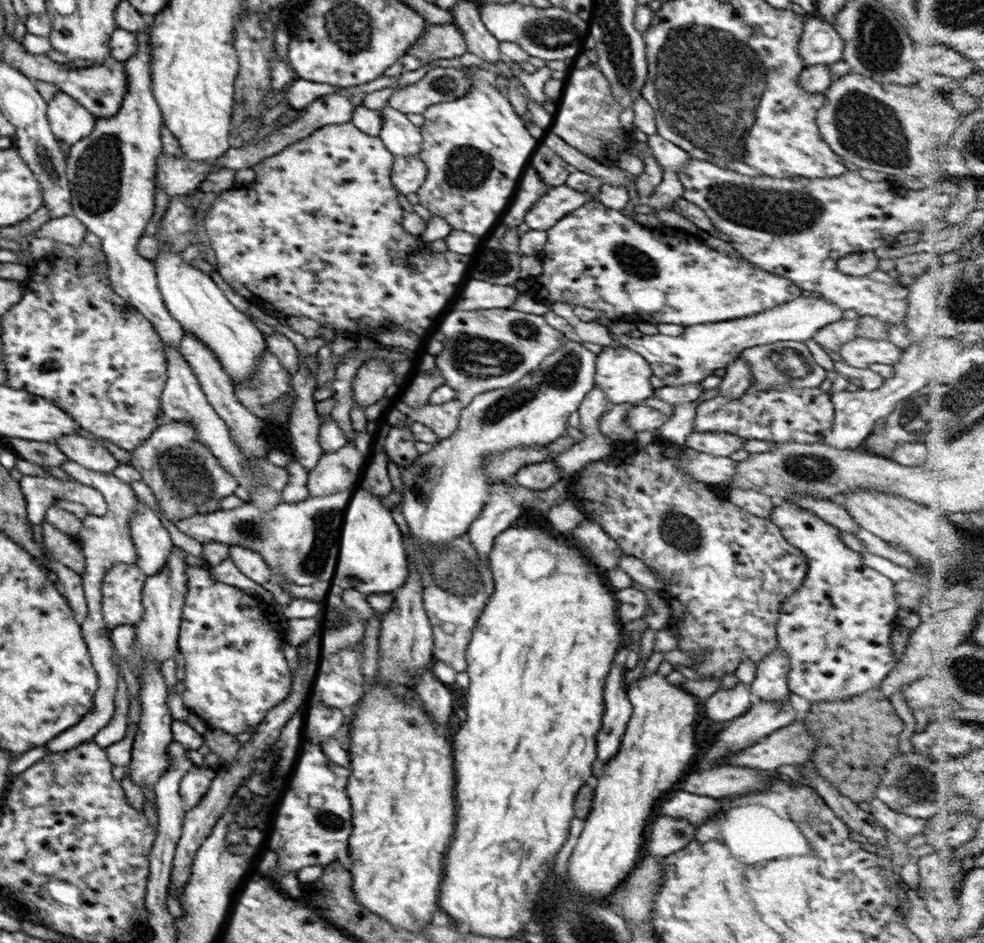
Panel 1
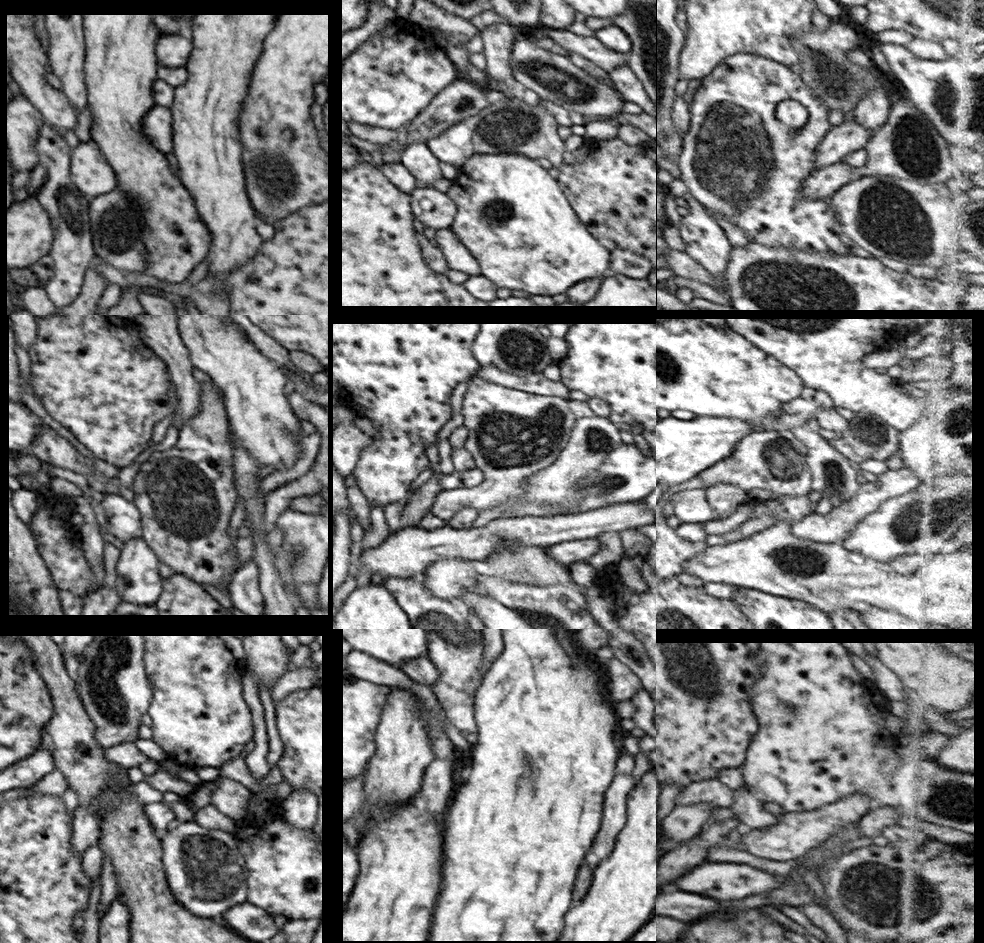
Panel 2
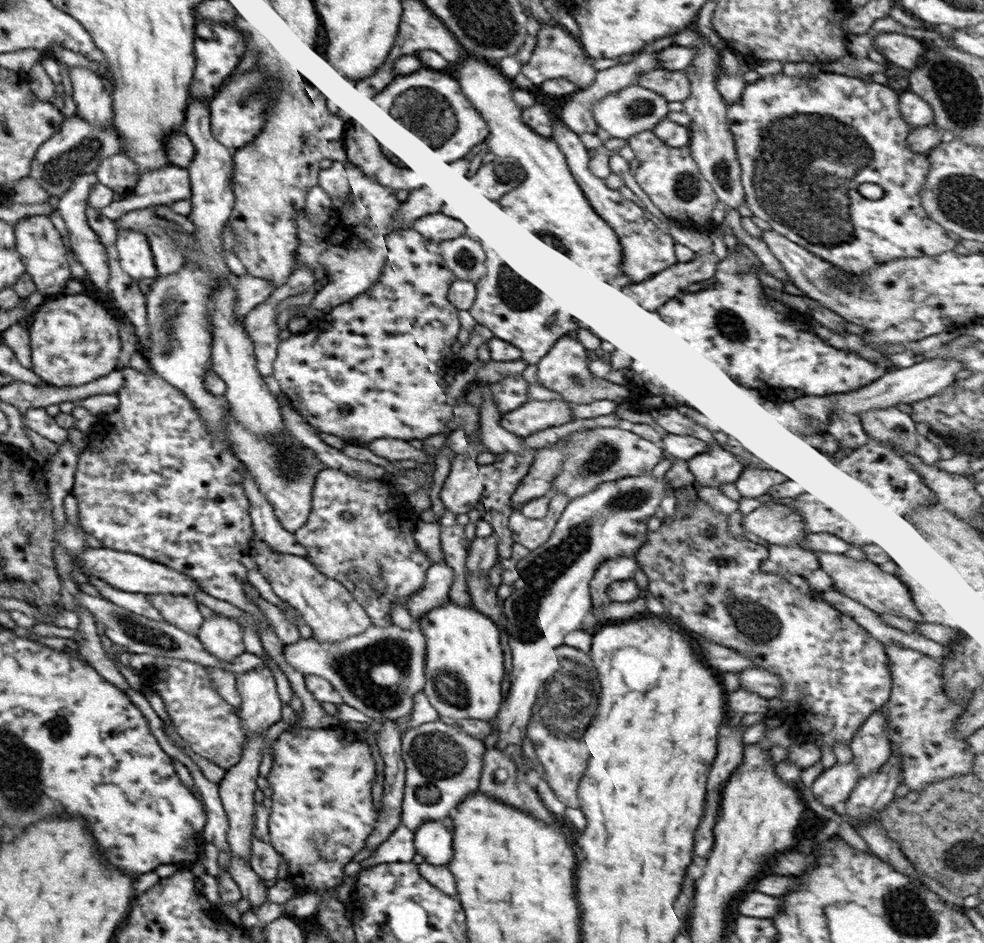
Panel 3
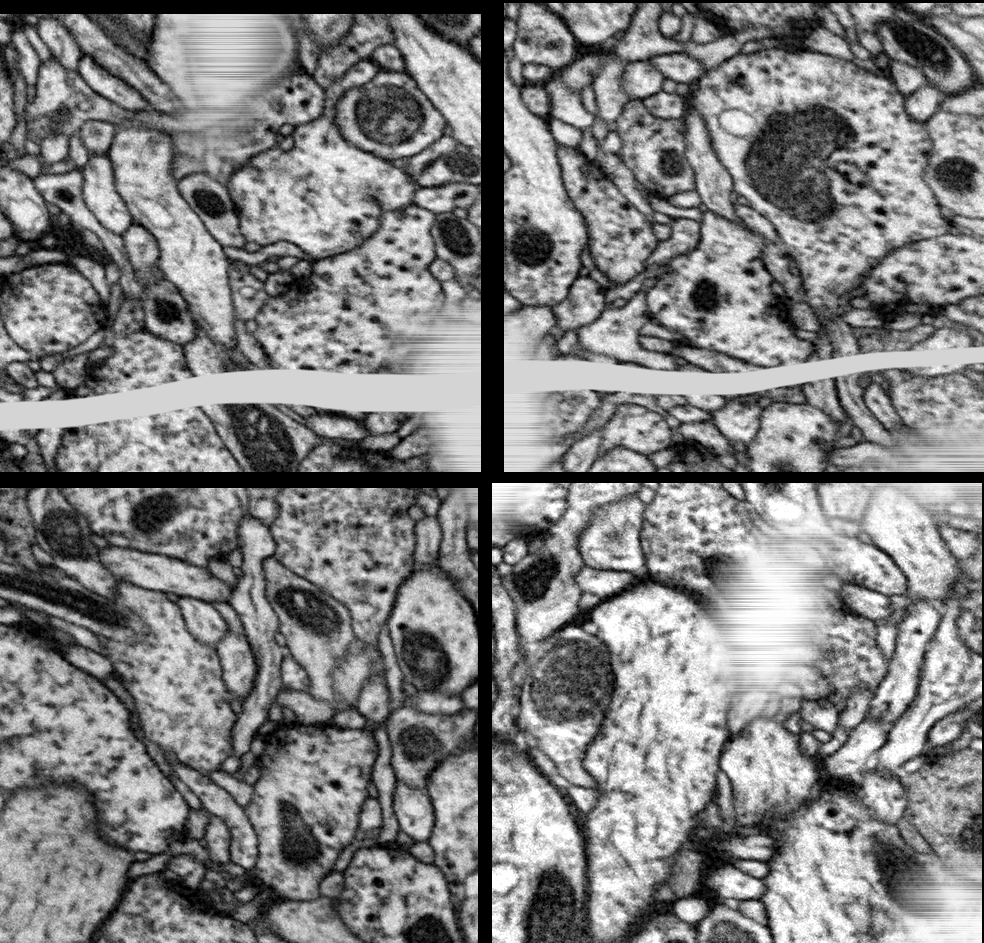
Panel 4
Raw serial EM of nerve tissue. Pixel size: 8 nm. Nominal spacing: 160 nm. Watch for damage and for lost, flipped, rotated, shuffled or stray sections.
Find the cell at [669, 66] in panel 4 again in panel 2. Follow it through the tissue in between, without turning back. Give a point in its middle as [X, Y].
[590, 48]

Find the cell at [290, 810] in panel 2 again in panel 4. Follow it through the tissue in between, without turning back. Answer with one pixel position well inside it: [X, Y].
[413, 807]

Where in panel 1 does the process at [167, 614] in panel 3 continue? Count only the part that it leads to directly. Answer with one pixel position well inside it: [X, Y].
[90, 453]

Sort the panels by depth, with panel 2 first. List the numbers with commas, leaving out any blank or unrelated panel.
2, 1, 3, 4

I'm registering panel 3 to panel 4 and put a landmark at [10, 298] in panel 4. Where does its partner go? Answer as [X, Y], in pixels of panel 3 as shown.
[30, 336]

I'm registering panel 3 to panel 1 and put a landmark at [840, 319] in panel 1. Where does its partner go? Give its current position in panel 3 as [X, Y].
[938, 389]

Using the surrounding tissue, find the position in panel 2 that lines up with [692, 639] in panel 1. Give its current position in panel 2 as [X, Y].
[672, 734]

